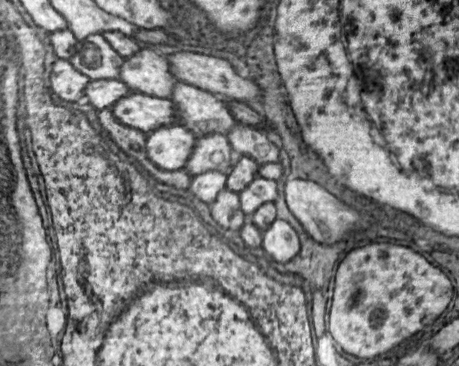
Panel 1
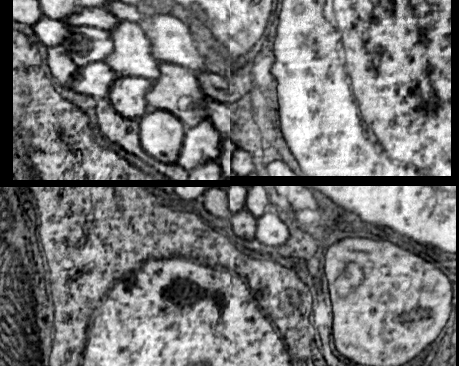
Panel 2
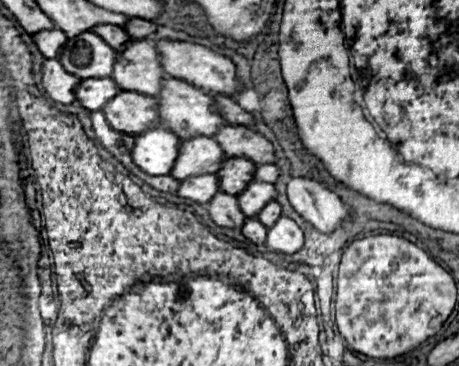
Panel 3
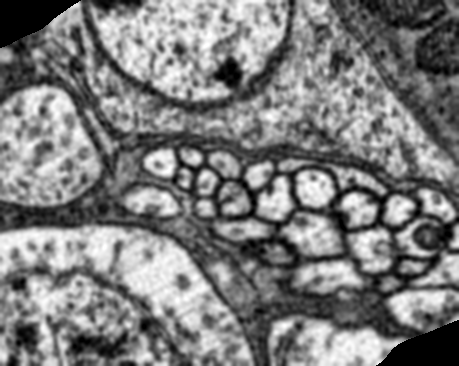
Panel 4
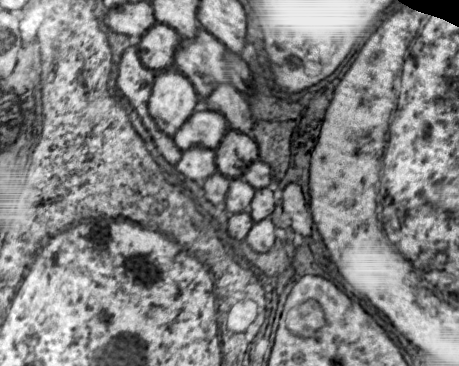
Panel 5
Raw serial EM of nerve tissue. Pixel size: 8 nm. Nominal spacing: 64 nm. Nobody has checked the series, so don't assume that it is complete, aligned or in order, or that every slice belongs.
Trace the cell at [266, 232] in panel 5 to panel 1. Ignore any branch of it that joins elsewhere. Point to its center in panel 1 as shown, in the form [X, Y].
[282, 243]

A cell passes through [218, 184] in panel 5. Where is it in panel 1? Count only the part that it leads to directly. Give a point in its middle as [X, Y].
[225, 210]

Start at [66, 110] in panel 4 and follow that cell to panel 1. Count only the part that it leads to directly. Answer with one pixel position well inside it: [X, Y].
[384, 295]

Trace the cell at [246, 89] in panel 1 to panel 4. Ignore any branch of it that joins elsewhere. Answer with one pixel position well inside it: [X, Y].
[321, 277]

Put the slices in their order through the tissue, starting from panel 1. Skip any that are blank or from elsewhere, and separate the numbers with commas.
1, 3, 4, 2, 5

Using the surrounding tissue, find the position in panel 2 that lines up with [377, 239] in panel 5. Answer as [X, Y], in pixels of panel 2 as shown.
[378, 163]

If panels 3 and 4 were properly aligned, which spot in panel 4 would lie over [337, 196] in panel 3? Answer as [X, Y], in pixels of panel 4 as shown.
[127, 214]

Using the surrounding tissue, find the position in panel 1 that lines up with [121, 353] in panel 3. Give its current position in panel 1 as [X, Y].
[124, 352]

